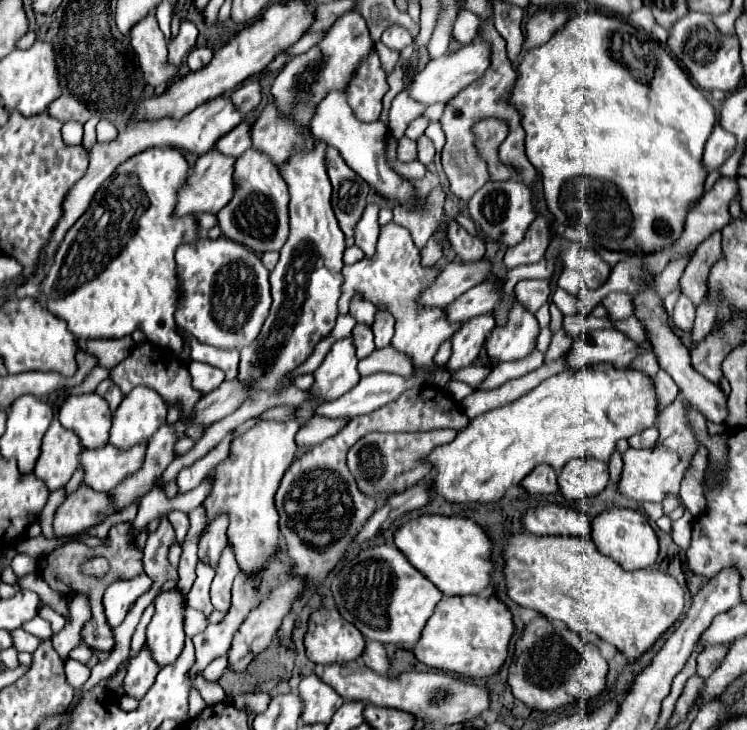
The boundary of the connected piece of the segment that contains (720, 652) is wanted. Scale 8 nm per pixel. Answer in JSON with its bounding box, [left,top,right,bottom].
[696,645,728,679]

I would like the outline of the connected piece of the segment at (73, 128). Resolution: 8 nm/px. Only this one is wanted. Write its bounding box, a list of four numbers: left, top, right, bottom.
[62,121,84,145]

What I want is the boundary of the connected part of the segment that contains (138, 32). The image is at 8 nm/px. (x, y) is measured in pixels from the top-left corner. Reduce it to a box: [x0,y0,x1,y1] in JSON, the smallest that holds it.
[130,13,178,87]

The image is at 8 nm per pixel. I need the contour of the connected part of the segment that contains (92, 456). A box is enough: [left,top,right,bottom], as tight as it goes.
[82,441,148,491]

